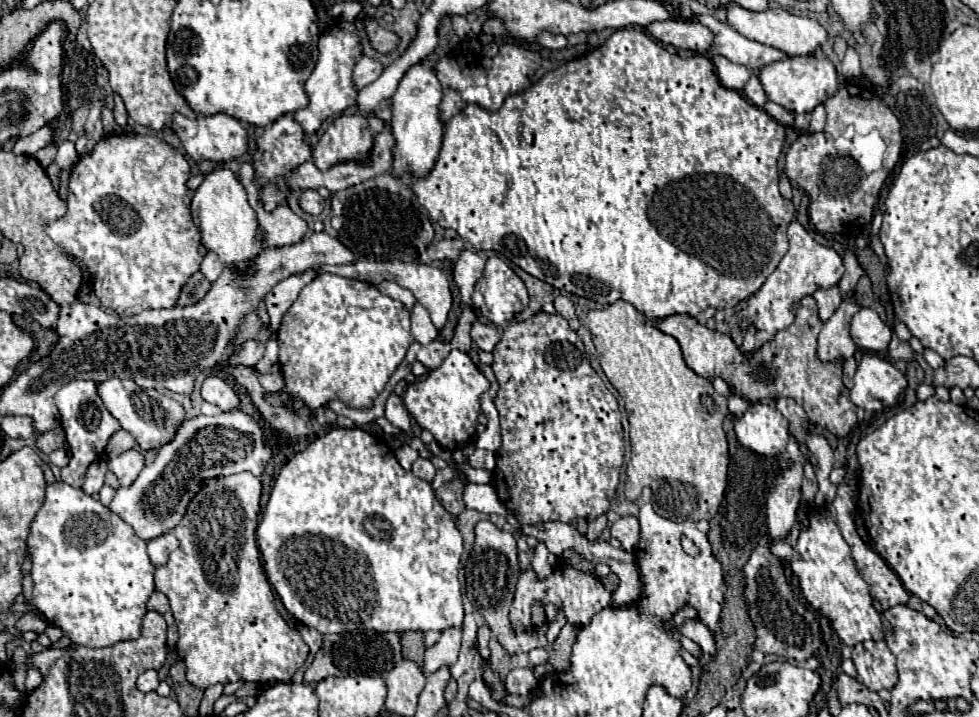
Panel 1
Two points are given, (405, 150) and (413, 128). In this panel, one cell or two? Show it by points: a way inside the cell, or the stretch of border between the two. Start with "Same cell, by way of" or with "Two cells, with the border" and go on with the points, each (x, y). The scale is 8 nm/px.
Same cell, by way of (409, 139)

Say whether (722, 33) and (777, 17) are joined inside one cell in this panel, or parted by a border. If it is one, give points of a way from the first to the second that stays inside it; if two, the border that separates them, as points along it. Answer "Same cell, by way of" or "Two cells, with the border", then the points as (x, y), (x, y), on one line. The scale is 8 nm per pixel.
Two cells, with the border (727, 23), (729, 23), (731, 28), (749, 38), (749, 40), (755, 40), (755, 42), (777, 48), (777, 50), (781, 50), (788, 57)

